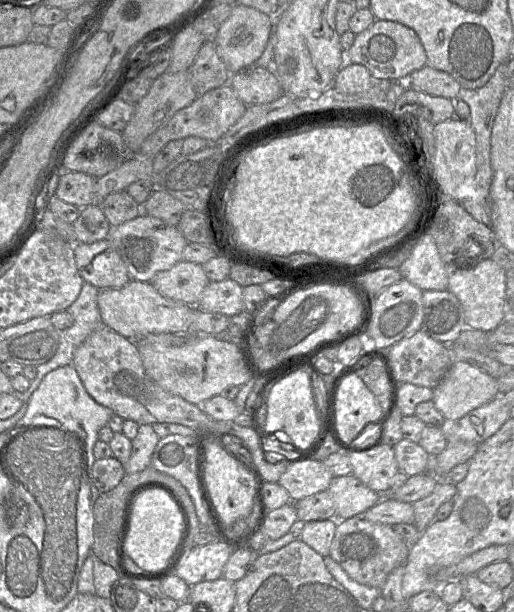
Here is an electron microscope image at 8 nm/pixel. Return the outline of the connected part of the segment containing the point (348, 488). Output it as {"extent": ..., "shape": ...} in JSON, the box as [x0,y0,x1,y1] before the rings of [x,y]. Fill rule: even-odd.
{"extent":[327,474,381,520],"shape":[[[352,474],[333,477],[327,491],[334,503],[336,520],[361,516],[381,500],[380,494]]]}

